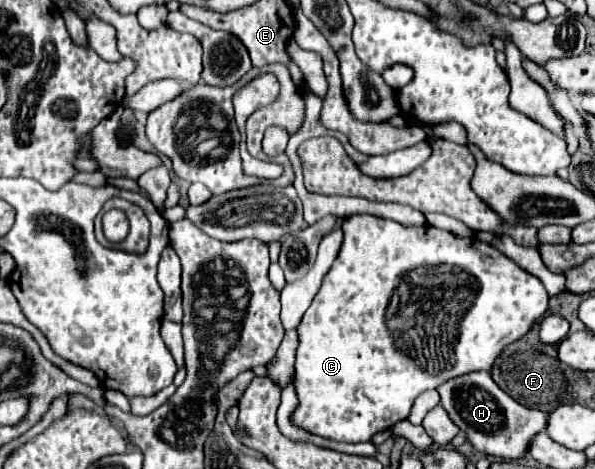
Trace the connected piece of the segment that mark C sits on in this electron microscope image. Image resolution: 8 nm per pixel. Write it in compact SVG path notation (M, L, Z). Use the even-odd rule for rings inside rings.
M351 215L341 225L343 231L343 243L341 251L327 273L321 291L313 299L311 307L305 311L297 333L299 333L299 347L295 353L295 391L299 397L299 405L293 413L293 423L297 427L303 427L309 433L329 437L335 441L347 441L347 443L359 443L369 441L375 433L385 431L393 427L397 421L407 419L413 401L419 393L427 389L437 389L447 379L455 379L459 375L471 373L471 371L491 371L495 359L501 355L501 351L515 343L519 337L527 333L539 321L547 311L549 295L543 287L543 283L517 267L509 257L505 257L501 251L497 251L493 245L483 243L479 239L463 239L455 237L449 231L423 225L423 227L405 227L401 223L395 223L391 219L375 217L375 215Z

